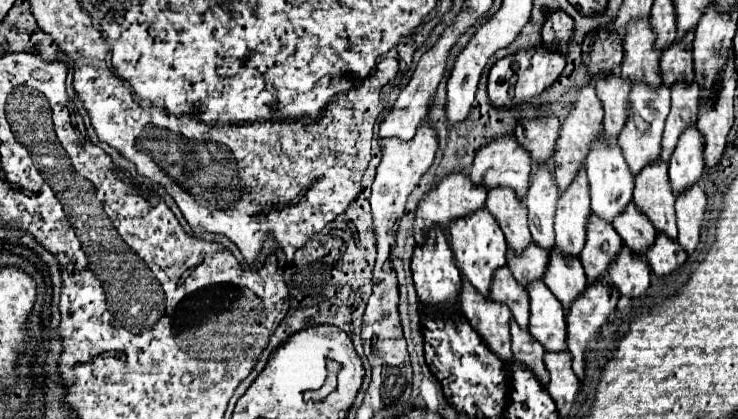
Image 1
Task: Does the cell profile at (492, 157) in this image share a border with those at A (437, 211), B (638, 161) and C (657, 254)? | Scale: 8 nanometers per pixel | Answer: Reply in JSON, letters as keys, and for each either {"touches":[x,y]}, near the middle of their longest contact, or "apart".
{"A":{"touches":[475,183]},"B":"apart","C":"apart"}

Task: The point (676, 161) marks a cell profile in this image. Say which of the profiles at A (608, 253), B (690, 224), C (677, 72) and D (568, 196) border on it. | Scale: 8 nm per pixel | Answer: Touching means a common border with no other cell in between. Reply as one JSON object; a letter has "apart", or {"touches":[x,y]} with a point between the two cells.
{"A":"apart","B":{"touches":[688,186]},"C":"apart","D":"apart"}

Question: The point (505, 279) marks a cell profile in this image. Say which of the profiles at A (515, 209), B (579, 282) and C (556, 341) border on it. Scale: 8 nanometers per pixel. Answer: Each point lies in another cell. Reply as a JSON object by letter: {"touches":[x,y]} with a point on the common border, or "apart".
{"A":"apart","B":"apart","C":{"touches":[529,306]}}

